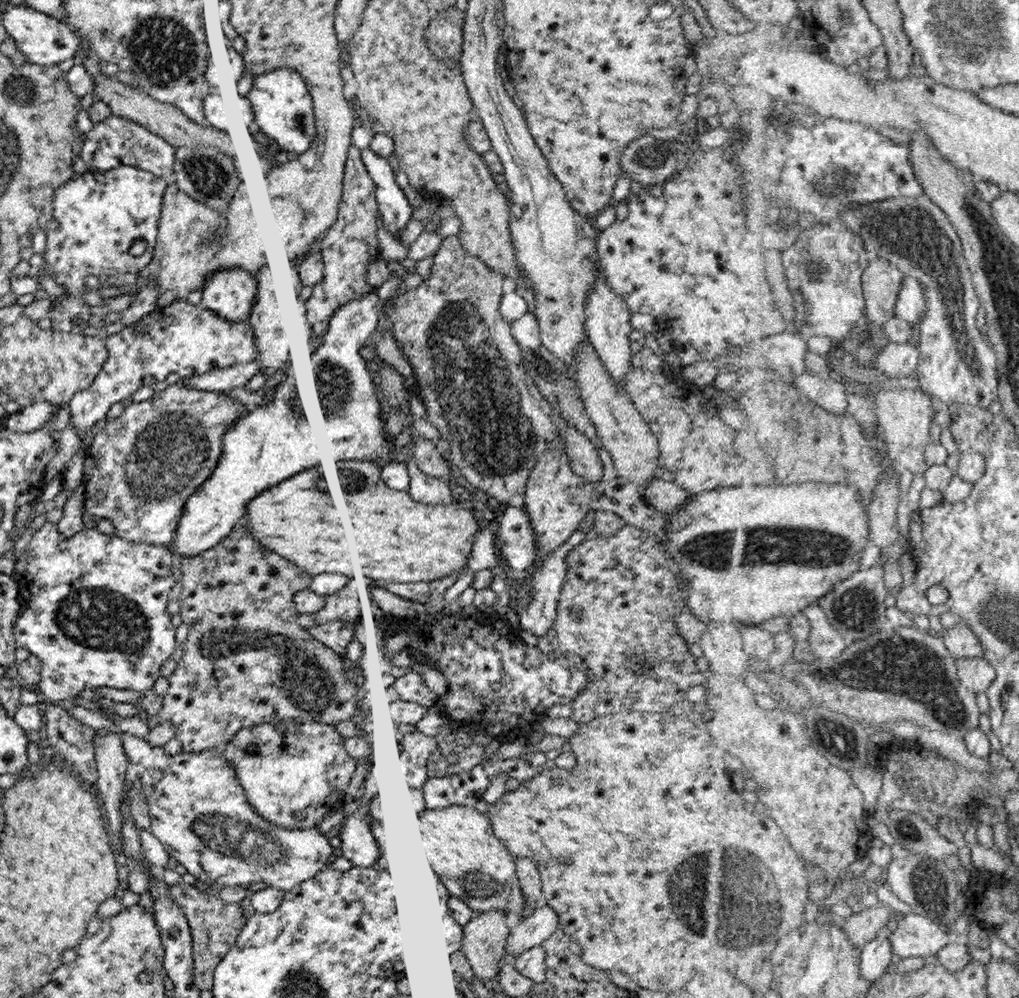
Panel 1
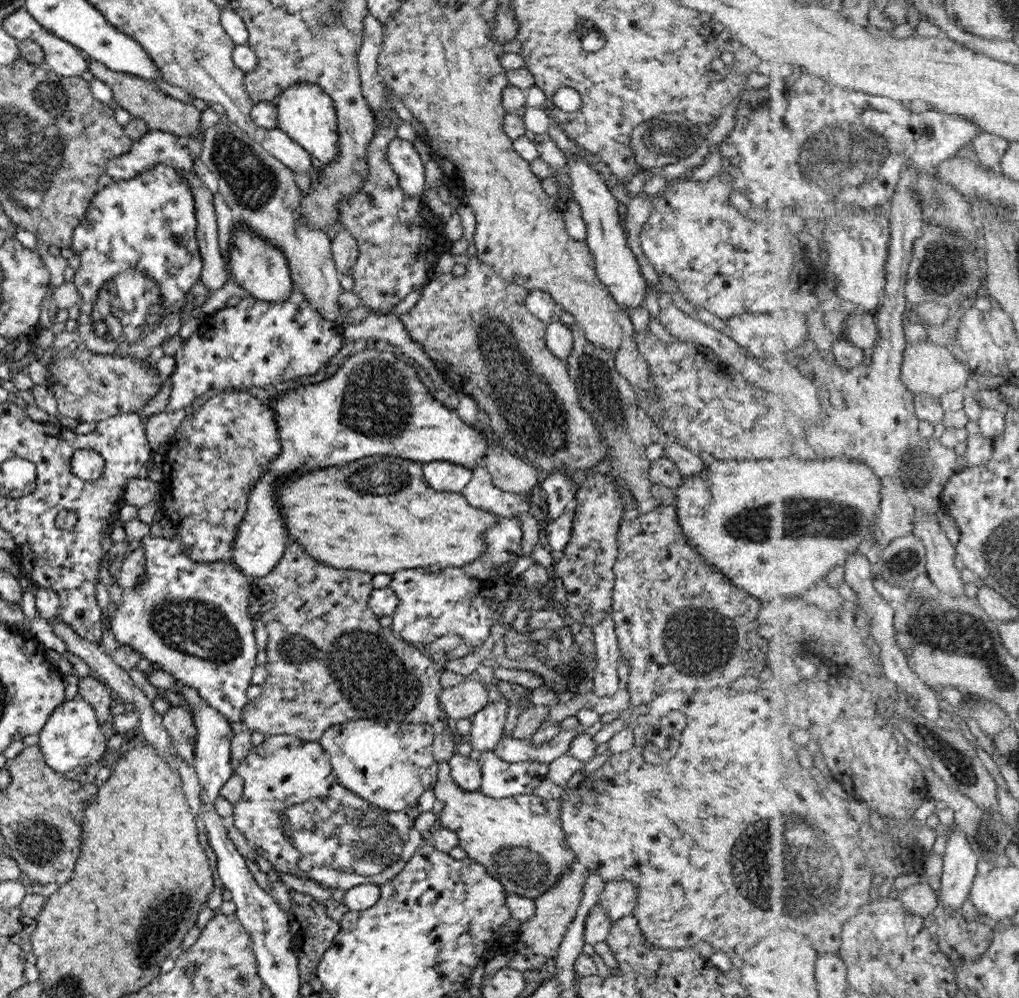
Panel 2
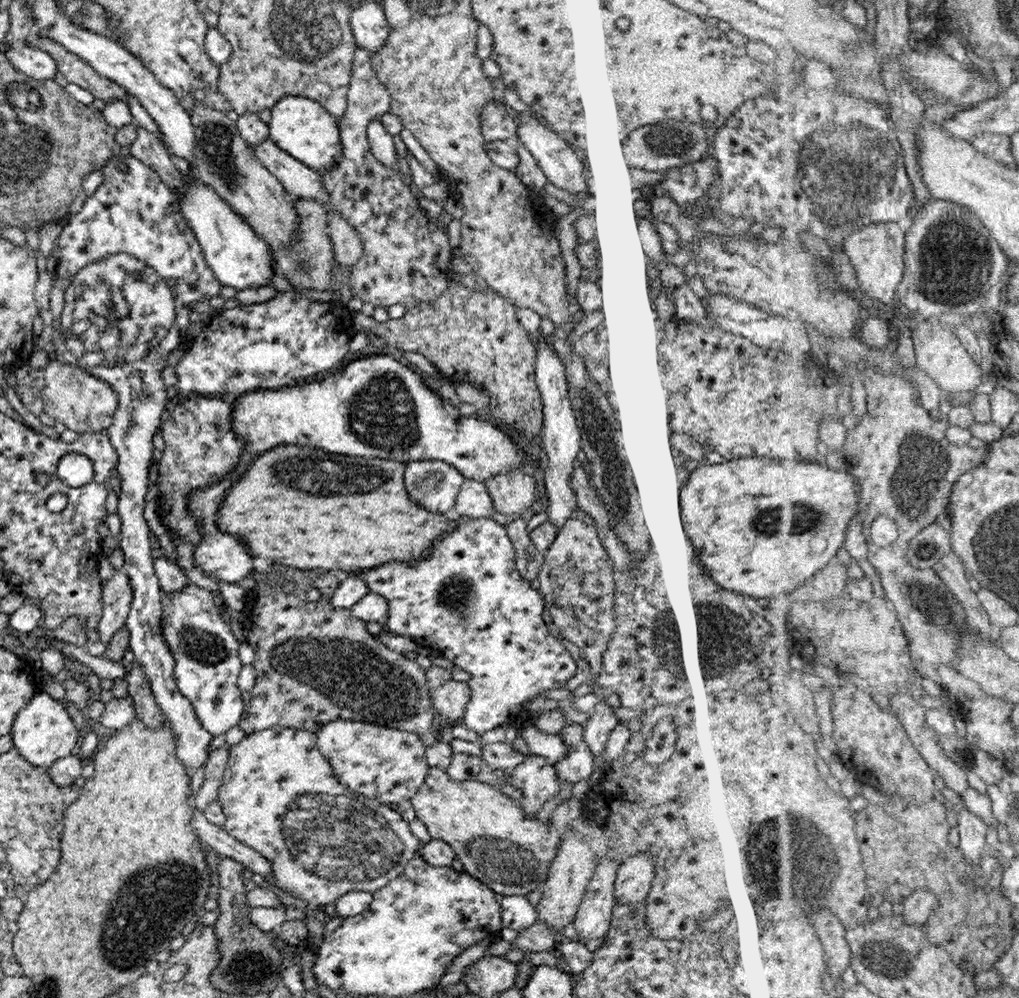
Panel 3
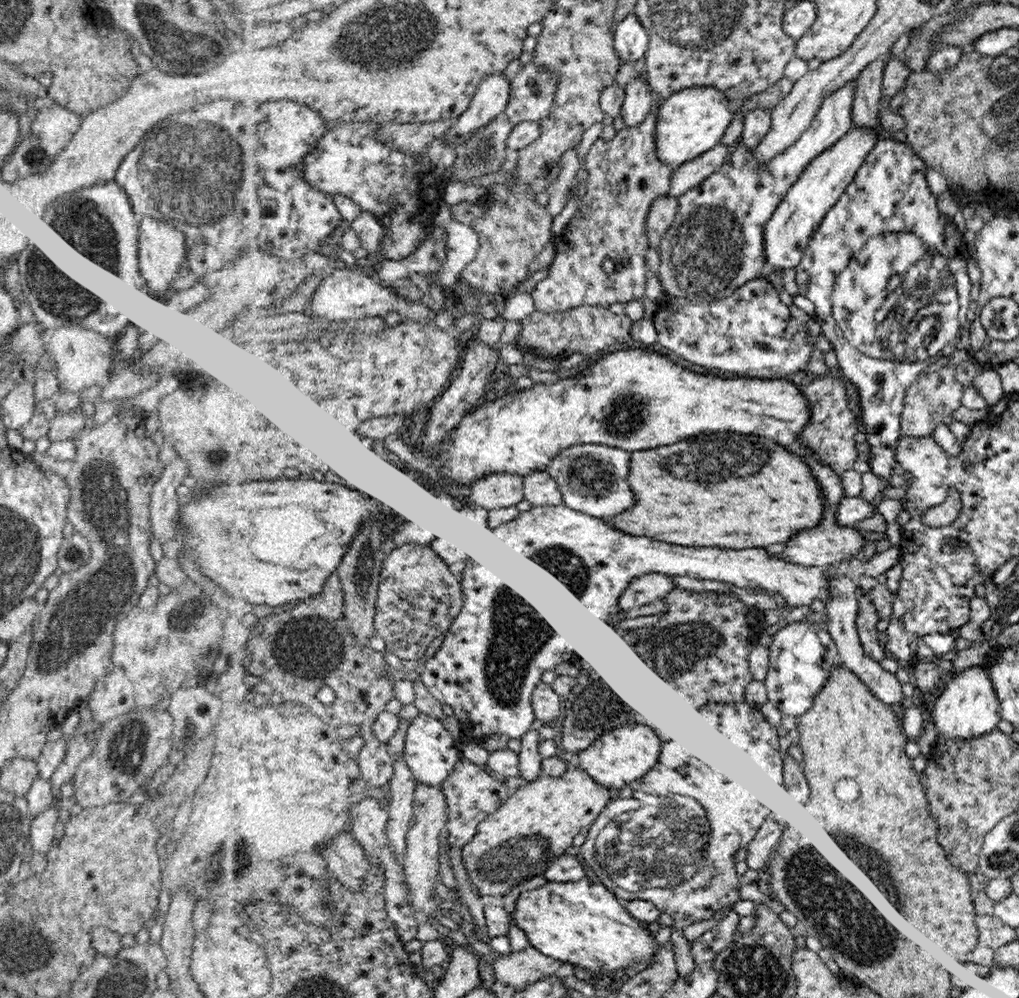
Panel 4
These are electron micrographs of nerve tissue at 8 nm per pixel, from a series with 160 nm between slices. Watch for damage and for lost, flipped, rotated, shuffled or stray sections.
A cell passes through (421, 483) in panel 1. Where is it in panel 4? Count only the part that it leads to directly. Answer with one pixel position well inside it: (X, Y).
(539, 488)

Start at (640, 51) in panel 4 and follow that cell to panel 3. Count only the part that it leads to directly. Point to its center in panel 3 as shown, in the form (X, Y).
(368, 25)

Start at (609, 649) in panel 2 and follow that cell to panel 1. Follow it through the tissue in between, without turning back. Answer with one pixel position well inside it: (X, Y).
(537, 619)

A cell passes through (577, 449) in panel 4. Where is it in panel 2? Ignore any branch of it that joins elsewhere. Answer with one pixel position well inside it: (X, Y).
(446, 477)

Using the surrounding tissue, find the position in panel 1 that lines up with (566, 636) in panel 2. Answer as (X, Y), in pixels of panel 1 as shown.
(507, 652)

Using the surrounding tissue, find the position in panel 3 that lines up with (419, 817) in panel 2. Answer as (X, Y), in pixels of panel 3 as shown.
(408, 819)

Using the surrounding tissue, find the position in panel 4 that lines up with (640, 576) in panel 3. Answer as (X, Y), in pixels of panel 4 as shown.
(360, 581)

